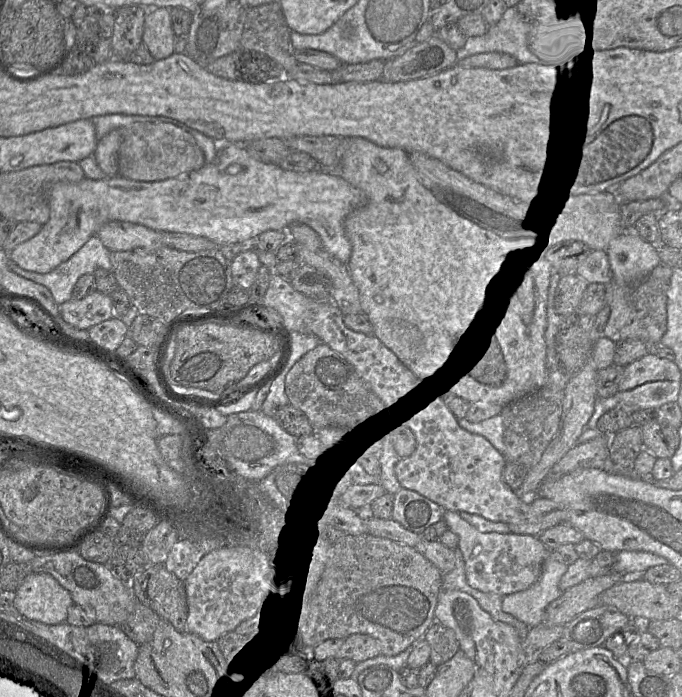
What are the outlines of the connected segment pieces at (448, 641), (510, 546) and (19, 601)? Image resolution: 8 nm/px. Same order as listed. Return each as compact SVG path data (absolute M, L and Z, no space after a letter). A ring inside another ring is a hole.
M435 622L423 637L430 645L429 662L439 666L451 659L459 650L459 642L454 631Z
M445 510L443 520L448 529L459 537L458 551L465 567L468 584L485 593L500 596L523 591L532 586L540 577L550 550L538 537L512 533L482 533L462 519L457 512Z
M30 573L13 594L13 605L22 617L49 625L65 622L73 604L69 591L48 573Z

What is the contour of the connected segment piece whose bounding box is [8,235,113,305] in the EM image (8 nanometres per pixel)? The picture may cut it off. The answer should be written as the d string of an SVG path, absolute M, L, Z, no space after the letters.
M94 235L67 261L51 272L27 271L10 259L8 268L15 274L48 288L56 303L61 305L72 298L73 287L80 276L93 274L98 268L113 272L110 254L111 251Z

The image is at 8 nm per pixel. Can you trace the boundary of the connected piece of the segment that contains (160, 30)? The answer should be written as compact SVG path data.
M165 7L149 9L145 17L143 43L155 60L165 59L175 52L175 38L170 10Z

